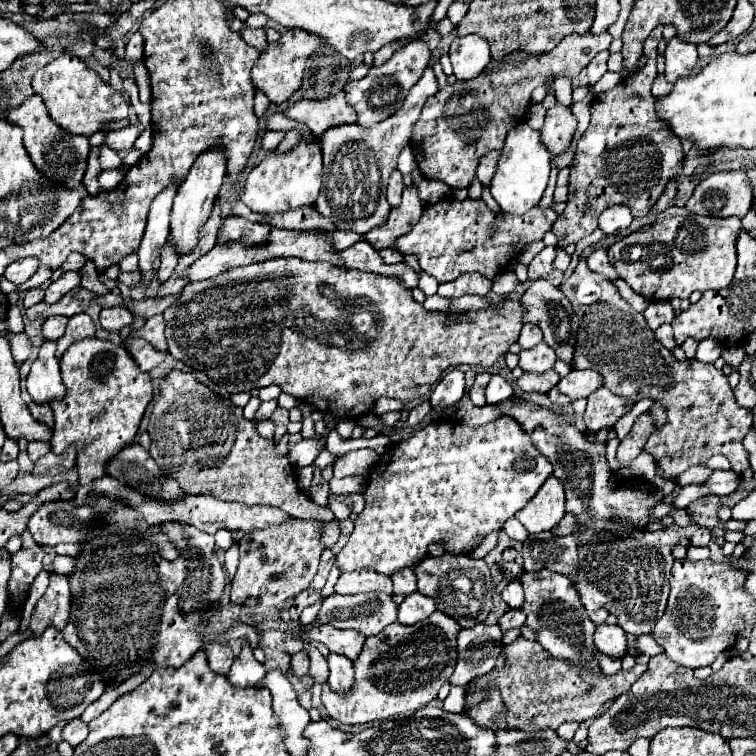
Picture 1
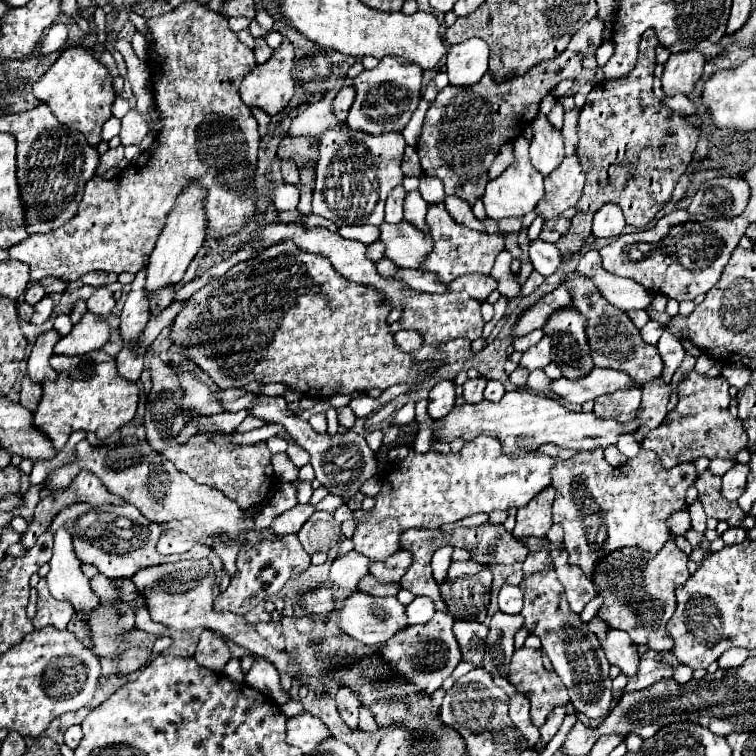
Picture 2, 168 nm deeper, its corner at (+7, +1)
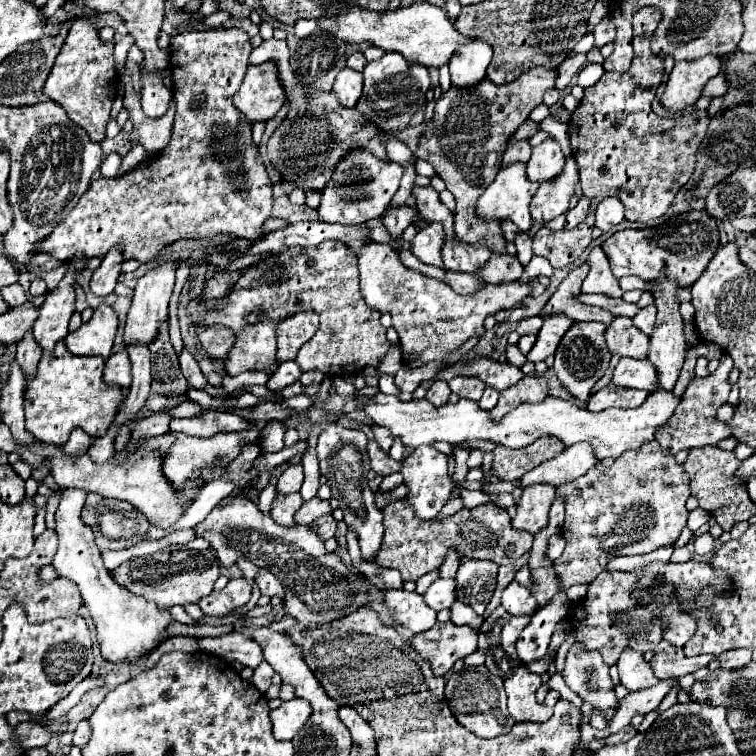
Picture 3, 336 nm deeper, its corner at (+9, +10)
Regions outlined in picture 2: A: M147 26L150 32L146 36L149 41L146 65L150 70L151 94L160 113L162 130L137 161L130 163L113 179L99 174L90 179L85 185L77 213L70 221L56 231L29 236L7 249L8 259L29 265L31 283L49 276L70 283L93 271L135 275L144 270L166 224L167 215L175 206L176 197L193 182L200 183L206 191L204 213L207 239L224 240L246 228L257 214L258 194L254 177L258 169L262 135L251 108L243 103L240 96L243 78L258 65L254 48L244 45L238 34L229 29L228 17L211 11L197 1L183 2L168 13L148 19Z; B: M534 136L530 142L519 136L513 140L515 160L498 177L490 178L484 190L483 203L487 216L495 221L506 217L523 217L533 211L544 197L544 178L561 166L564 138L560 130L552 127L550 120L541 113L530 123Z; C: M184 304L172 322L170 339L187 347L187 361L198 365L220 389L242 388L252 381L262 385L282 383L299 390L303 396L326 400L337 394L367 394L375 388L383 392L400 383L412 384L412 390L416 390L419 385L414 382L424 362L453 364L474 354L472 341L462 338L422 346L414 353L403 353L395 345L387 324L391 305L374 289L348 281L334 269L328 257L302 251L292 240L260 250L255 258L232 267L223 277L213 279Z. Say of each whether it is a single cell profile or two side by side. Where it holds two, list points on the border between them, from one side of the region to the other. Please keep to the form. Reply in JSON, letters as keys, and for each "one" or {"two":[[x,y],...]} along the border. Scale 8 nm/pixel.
{"A":"one","B":{"two":[[530,142],[528,150],[530,163],[544,177]]},"C":"one"}

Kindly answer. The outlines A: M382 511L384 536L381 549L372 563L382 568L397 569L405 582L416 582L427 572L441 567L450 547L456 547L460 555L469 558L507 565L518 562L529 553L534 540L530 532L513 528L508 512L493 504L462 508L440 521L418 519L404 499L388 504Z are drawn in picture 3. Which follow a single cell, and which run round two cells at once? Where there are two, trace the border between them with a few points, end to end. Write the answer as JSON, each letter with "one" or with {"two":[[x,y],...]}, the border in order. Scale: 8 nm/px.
{"A":"one"}

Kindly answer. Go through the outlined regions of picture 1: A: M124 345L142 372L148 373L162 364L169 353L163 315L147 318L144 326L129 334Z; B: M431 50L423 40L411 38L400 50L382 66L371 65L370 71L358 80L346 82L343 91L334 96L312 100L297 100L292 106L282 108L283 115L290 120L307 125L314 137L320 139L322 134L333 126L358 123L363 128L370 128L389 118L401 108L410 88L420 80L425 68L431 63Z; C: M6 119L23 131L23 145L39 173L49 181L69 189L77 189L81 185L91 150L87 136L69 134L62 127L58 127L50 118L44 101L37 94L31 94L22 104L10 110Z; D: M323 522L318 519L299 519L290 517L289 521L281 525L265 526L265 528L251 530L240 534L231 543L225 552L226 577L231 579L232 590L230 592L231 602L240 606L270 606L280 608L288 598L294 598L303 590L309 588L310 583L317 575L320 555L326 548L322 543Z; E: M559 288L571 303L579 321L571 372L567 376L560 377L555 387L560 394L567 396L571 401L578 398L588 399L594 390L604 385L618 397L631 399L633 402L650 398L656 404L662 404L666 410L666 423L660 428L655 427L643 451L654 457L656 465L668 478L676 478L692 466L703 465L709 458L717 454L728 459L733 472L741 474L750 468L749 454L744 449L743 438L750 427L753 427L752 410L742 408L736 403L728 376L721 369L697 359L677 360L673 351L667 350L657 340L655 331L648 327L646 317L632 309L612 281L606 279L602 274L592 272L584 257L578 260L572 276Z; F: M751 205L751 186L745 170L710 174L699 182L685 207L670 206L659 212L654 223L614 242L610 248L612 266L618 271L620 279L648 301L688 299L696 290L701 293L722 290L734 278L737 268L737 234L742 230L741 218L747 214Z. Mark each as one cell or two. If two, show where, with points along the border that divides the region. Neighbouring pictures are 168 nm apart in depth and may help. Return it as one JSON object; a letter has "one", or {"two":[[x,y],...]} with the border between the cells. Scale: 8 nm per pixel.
{"A":{"two":[[129,337],[145,339],[157,349],[166,351]]},"B":{"two":[[343,91],[344,99],[353,109],[357,122]]},"C":"one","D":{"two":[[237,538],[238,564],[233,579]]},"E":{"two":[[572,368],[594,369],[601,376],[603,384]]},"F":{"two":[[684,207],[692,213],[701,215],[718,217],[737,216],[740,219]]}}

